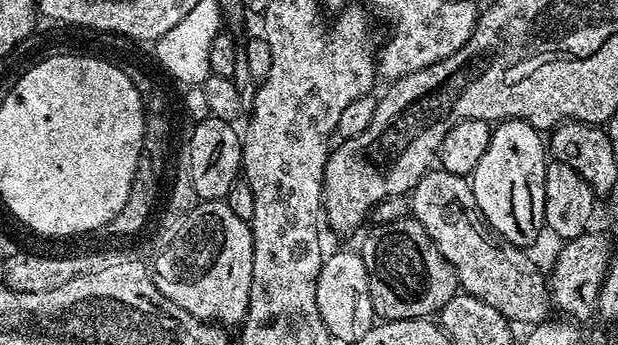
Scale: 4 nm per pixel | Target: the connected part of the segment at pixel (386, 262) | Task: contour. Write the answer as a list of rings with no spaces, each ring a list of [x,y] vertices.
[[[413,218],[380,224],[363,242],[360,255],[368,270],[375,317],[388,320],[420,320],[441,313],[452,297],[459,295],[460,285],[454,267],[436,250],[424,226]]]

